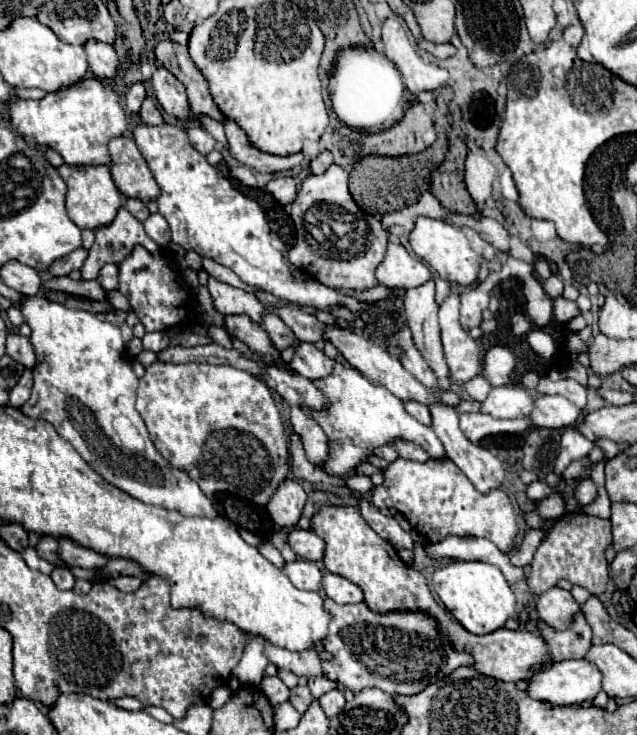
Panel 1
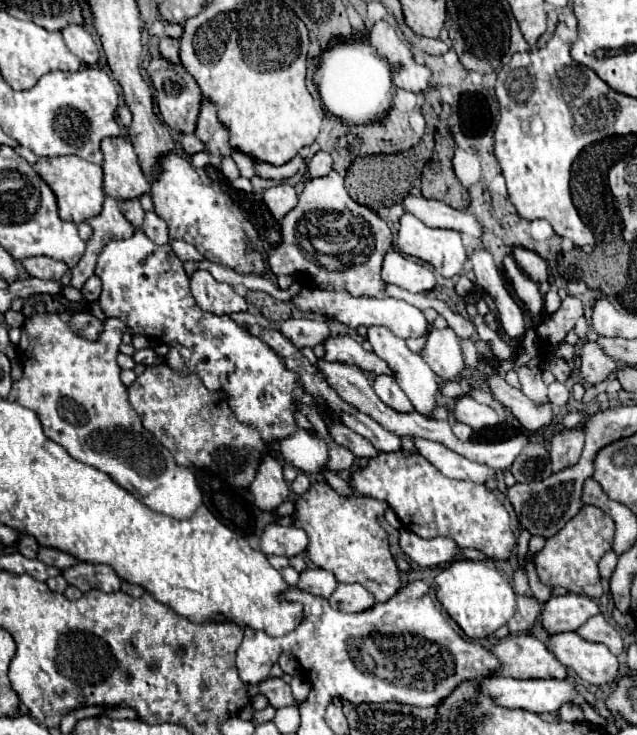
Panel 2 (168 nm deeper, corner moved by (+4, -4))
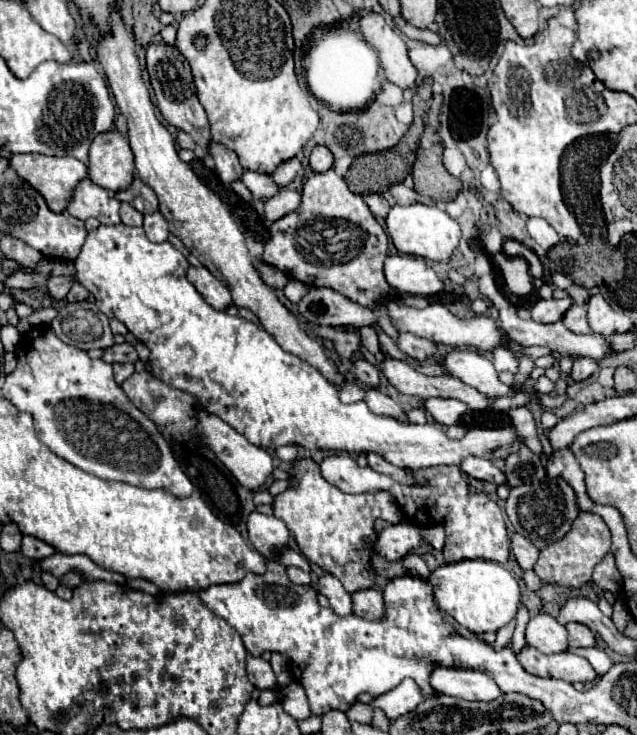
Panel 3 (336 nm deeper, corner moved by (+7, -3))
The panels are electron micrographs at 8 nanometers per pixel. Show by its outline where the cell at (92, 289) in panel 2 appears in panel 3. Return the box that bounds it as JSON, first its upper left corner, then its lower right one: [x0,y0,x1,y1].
[68,282,88,302]

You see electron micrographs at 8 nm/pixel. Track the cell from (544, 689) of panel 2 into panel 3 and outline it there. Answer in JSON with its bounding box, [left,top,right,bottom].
[430,668,504,702]

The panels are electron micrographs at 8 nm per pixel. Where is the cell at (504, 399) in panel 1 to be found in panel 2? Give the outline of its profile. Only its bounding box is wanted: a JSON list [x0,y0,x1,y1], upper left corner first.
[453,395,499,429]

